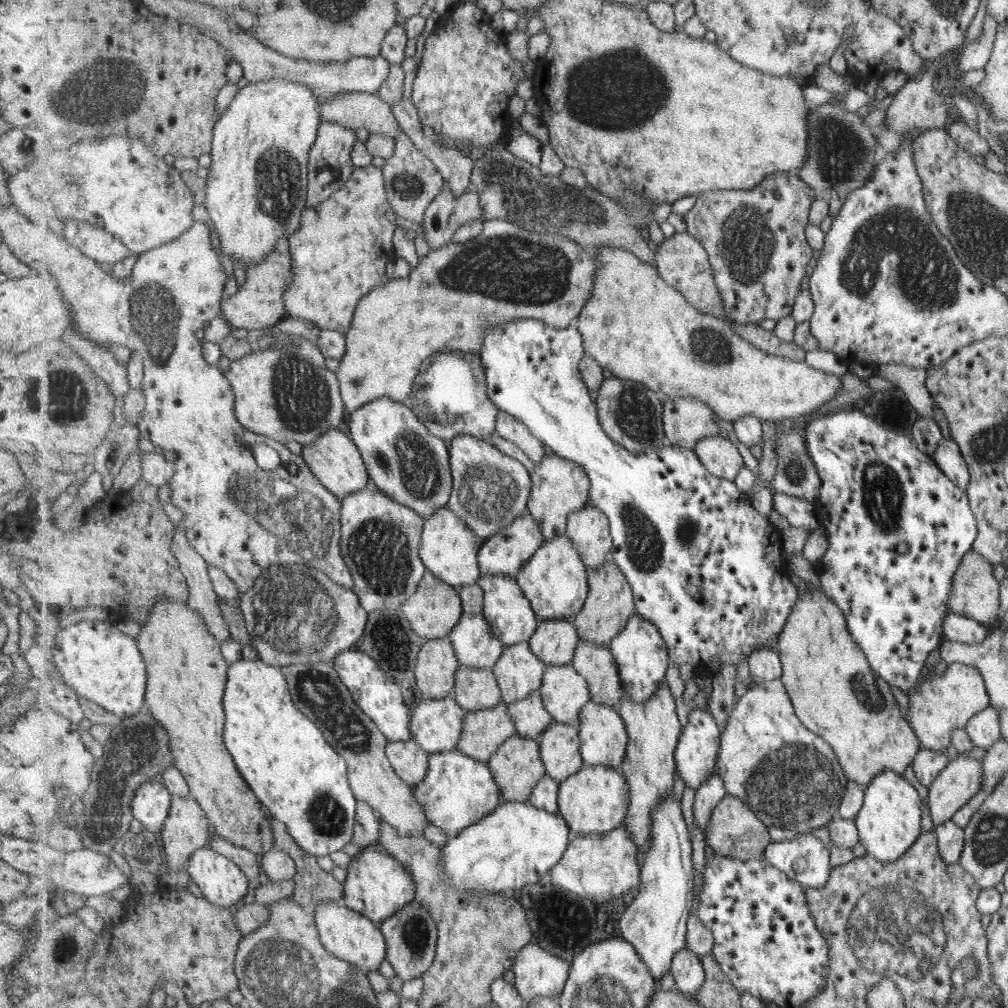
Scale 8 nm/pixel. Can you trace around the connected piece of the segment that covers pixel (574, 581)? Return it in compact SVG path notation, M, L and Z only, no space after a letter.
M569 535L545 540L542 547L523 565L516 579L531 601L540 621L572 620L585 607L590 594L586 564Z

